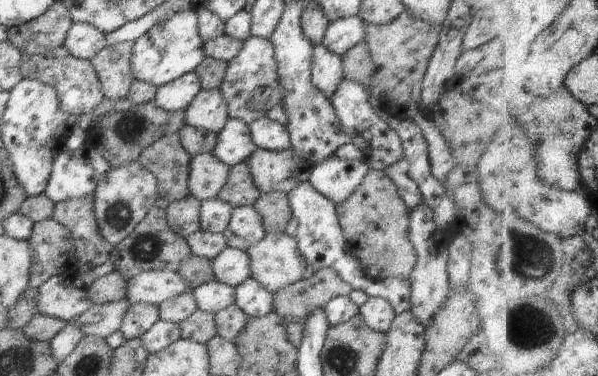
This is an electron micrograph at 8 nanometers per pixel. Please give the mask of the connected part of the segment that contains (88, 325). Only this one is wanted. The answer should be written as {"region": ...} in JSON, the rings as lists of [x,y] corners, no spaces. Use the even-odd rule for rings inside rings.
{"region":[[[127,299],[107,304],[93,304],[92,307],[71,321],[85,336],[107,339],[120,332],[124,315],[131,305]]]}

